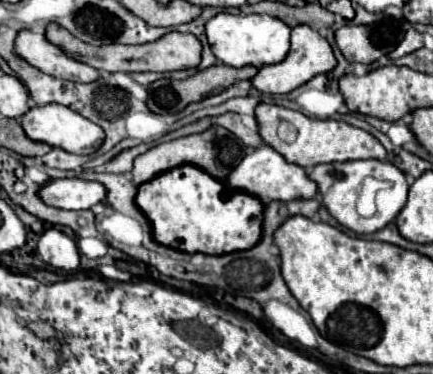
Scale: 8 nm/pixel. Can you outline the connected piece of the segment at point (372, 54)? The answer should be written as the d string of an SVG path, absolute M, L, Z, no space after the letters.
M345 25L335 31L335 43L343 57L351 63L371 65L381 57L381 51L371 45L369 31L363 25Z

